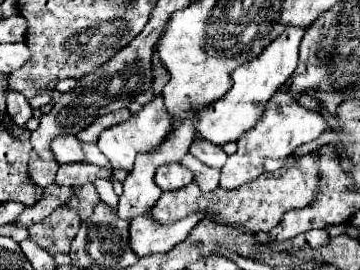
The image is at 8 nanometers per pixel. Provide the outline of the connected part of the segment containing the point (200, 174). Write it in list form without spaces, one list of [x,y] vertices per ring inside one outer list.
[[[190,153],[180,161],[182,167],[188,167],[194,173],[194,179],[200,187],[202,193],[210,193],[214,189],[218,189],[218,179],[220,179],[220,169],[210,169],[206,167],[202,161],[198,161],[196,157],[192,157]]]

